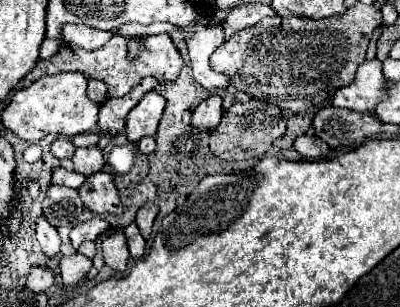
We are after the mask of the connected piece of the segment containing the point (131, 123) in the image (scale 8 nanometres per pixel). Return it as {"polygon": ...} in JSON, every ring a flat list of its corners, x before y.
{"polygon":[[156,91,142,97,142,101,126,117,126,137,130,143,136,143,146,135,156,135,164,105,166,99]]}

